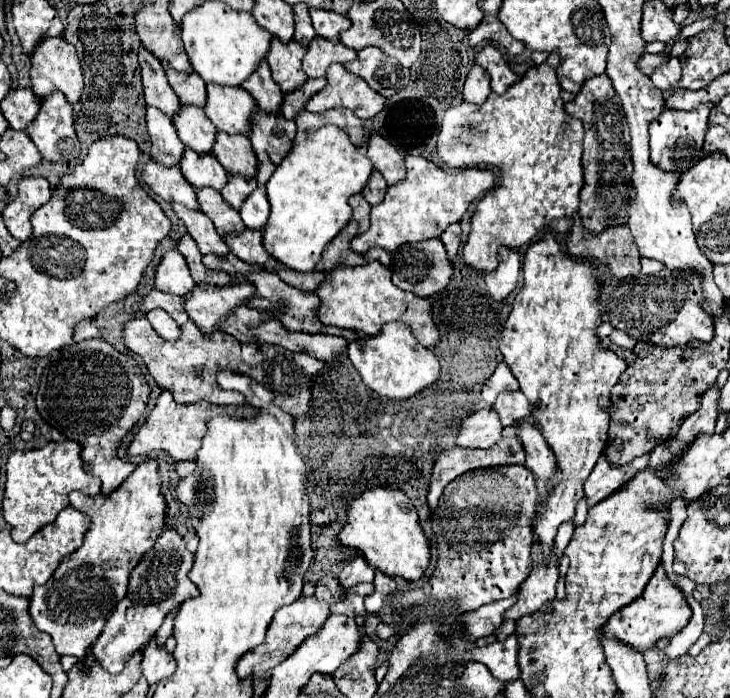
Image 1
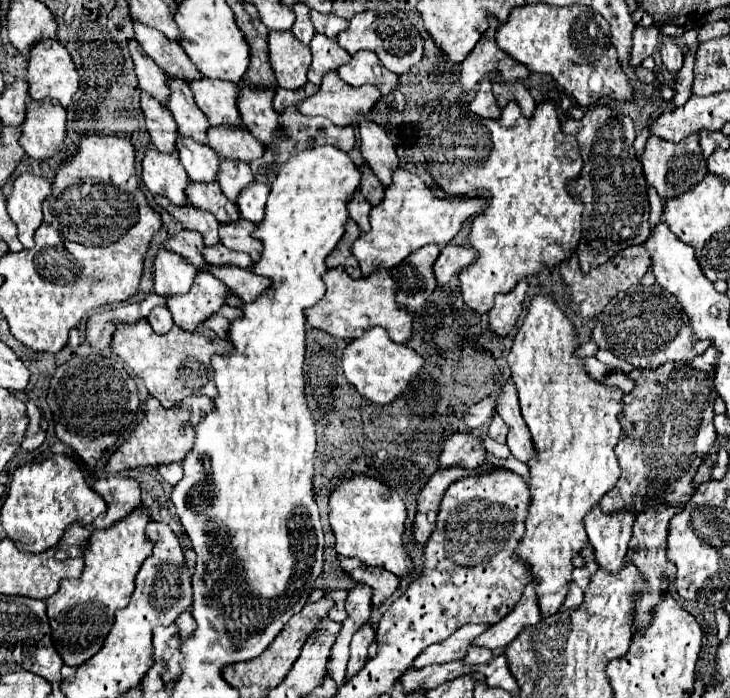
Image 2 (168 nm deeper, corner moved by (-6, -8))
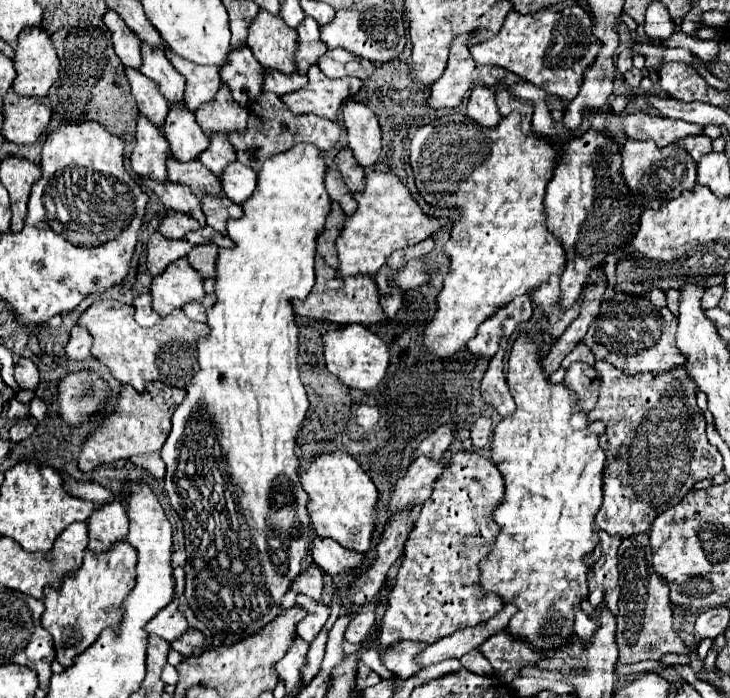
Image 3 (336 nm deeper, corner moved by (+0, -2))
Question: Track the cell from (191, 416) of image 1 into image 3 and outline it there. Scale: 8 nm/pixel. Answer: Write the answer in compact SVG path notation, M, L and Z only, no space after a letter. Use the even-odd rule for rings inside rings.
M153 382L143 394L137 392L133 386L123 386L115 412L103 420L101 430L93 432L87 442L83 444L83 452L79 456L79 468L83 472L91 472L101 464L109 464L121 458L159 452L171 432L171 416L175 406L185 400L183 388L173 388L167 384Z

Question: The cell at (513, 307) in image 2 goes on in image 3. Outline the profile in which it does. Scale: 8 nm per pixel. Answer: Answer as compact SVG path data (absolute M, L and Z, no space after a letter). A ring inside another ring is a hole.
M523 294L517 300L501 306L491 318L487 318L479 326L477 336L467 342L467 348L473 354L493 356L499 350L501 340L509 338L517 330L519 322L529 320L531 314L533 314L533 308L531 308L529 294Z

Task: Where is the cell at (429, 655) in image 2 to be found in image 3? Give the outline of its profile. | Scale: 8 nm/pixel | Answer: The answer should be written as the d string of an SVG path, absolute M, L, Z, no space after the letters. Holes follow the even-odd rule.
M399 642L397 646L389 646L389 650L381 650L381 660L389 672L397 674L399 678L409 678L419 672L415 662L417 654L421 654L429 644L427 642Z

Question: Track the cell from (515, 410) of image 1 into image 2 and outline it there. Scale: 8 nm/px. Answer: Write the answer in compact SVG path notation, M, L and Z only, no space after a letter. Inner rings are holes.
M495 414L493 416L493 420L491 420L491 424L489 424L489 438L493 438L493 440L497 440L497 442L501 442L501 444L505 444L505 436L507 436L507 426L505 426L505 422Z

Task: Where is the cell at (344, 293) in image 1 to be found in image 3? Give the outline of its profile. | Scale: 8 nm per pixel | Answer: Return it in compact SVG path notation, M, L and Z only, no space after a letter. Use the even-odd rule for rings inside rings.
M321 256L315 258L315 274L317 274L317 282L315 282L311 294L303 302L293 300L297 316L327 320L327 322L333 322L333 324L339 324L339 326L349 326L349 324L355 324L355 322L365 324L365 326L387 324L387 316L379 306L377 284L369 274L359 274L359 276L353 276L353 278L347 278L345 286L341 290L329 290L327 282L337 278L337 272L331 266L327 266Z

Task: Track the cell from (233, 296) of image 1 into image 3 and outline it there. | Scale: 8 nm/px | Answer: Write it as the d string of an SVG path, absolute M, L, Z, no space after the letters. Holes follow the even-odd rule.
M179 258L165 270L165 274L153 278L151 282L151 296L153 296L153 310L159 316L169 316L173 310L183 308L193 300L205 298L203 278L193 266L189 266L187 258Z

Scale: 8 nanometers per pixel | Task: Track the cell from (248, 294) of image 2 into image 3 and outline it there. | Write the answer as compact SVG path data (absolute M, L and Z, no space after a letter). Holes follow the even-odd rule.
M203 244L197 246L189 252L189 264L203 276L203 278L213 278L217 272L217 246L211 244Z

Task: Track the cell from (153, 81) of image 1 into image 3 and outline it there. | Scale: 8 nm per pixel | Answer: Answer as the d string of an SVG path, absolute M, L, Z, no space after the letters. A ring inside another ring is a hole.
M107 10L103 22L113 34L115 54L121 58L125 66L139 70L141 68L141 40L125 26L125 22L121 22L119 14L113 10Z

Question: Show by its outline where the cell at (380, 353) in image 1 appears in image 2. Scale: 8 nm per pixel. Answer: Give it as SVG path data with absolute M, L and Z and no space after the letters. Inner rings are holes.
M379 326L363 332L363 336L351 340L343 350L341 360L345 378L357 388L357 392L375 404L387 404L393 398L409 390L409 382L421 372L423 358L403 344L395 344L387 332Z

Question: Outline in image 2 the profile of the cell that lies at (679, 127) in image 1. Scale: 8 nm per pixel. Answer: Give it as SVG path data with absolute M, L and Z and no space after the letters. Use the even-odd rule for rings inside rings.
M691 134L687 140L683 140L679 144L669 144L661 138L651 136L645 144L641 164L643 164L643 176L645 176L647 184L657 190L661 200L671 200L671 198L685 194L697 182L701 182L703 176L707 174L707 164L705 164L705 158L701 156L697 134Z

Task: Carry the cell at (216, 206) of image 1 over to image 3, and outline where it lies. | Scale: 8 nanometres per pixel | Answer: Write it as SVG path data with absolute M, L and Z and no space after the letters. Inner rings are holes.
M169 158L167 174L169 174L169 182L189 186L197 198L221 196L223 192L221 180L215 174L211 174L199 160L183 164L183 162L177 162L175 158Z

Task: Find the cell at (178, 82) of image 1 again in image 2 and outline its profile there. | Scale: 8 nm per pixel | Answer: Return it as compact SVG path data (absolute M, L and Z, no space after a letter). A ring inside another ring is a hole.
M133 22L133 28L135 28L137 42L143 46L143 50L155 60L155 64L161 70L175 74L183 80L201 78L199 70L191 64L189 56L183 52L183 48L175 40L169 40L167 36L163 36L163 32L139 22Z

